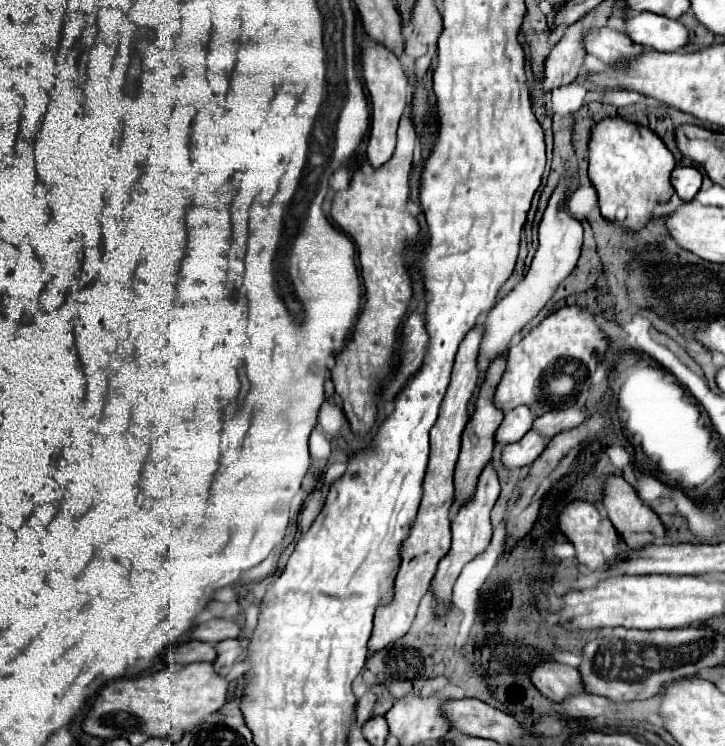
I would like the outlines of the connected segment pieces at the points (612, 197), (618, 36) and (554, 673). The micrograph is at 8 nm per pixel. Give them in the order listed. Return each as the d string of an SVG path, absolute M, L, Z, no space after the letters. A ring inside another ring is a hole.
M620 116L604 118L592 126L588 142L588 162L588 176L598 190L602 216L616 220L616 210L626 208L626 220L622 224L630 230L644 228L652 218L654 206L668 202L674 192L688 202L702 186L702 174L698 172L698 168L676 166L674 156L652 130Z
M604 26L602 30L586 30L584 34L584 50L602 62L618 62L622 58L634 58L646 48L640 44L634 44L624 32L610 30Z
M552 660L540 662L536 668L532 668L530 680L538 692L550 698L554 704L562 702L570 694L580 694L584 690L580 672L576 668Z

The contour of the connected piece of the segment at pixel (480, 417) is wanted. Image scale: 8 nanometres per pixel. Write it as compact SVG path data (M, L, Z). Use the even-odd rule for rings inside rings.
M504 356L496 358L494 364L490 366L488 374L486 374L486 382L480 390L480 396L478 396L478 402L476 402L476 412L470 420L470 424L466 424L466 430L462 434L462 448L460 448L460 456L458 456L458 466L456 466L456 472L454 472L454 488L456 488L456 502L464 504L470 500L470 494L474 492L474 486L478 484L478 474L482 474L480 470L486 466L486 462L490 462L492 458L492 448L494 448L494 430L500 426L504 414L492 404L492 396L494 396L494 390L502 378L502 372L506 368L506 360Z

